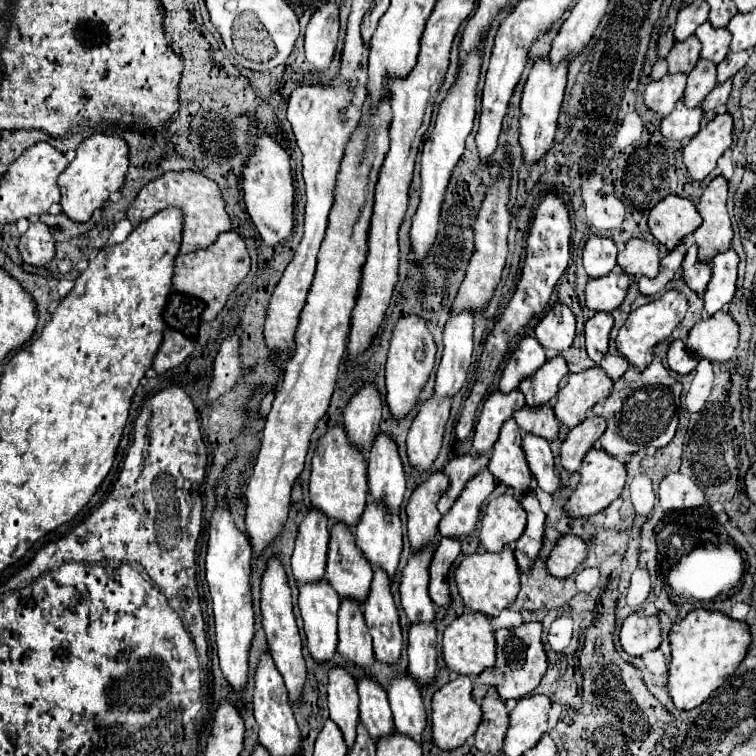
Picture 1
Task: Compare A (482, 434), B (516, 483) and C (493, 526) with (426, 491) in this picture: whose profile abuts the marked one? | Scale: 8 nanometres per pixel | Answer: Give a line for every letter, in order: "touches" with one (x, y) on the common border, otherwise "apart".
A: apart
B: apart
C: apart

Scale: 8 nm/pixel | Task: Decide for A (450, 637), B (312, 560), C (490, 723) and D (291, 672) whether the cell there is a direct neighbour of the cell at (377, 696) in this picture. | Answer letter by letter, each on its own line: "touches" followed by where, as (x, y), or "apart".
A: apart
B: apart
C: apart
D: apart

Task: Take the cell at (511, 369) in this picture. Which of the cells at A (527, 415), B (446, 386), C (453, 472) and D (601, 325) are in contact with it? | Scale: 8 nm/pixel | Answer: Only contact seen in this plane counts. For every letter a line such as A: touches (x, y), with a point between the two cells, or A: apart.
A: apart
B: apart
C: apart
D: apart

